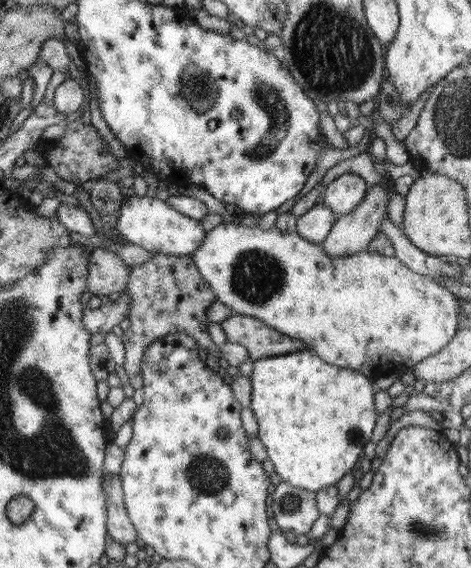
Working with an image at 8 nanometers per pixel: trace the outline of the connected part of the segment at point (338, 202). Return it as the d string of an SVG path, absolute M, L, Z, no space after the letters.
M352 173L342 174L327 186L324 204L338 217L351 214L366 198L368 188L361 176Z

